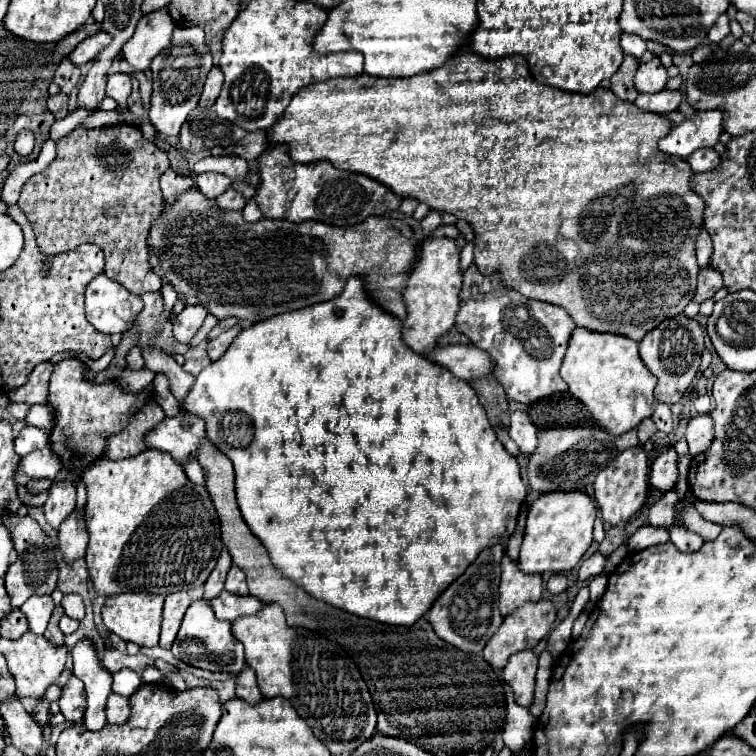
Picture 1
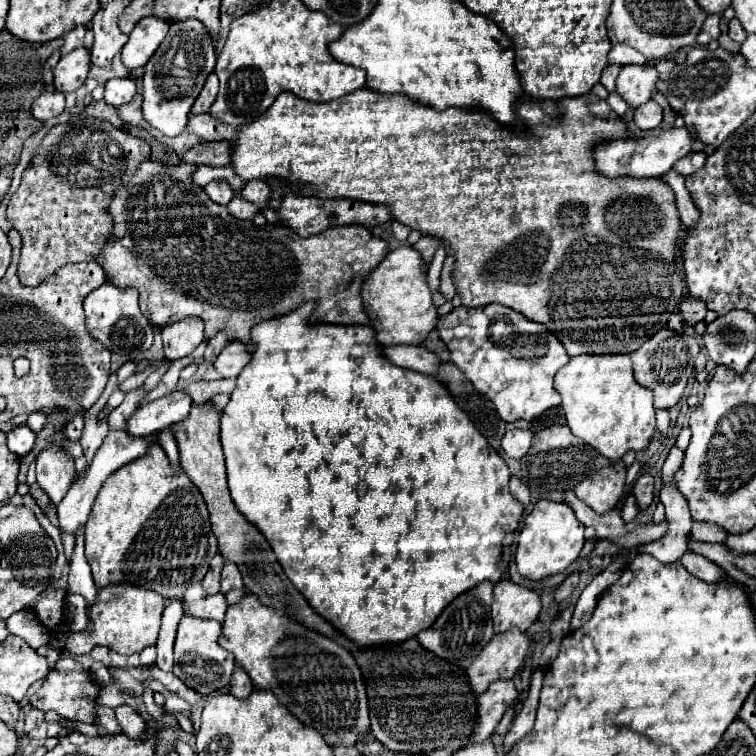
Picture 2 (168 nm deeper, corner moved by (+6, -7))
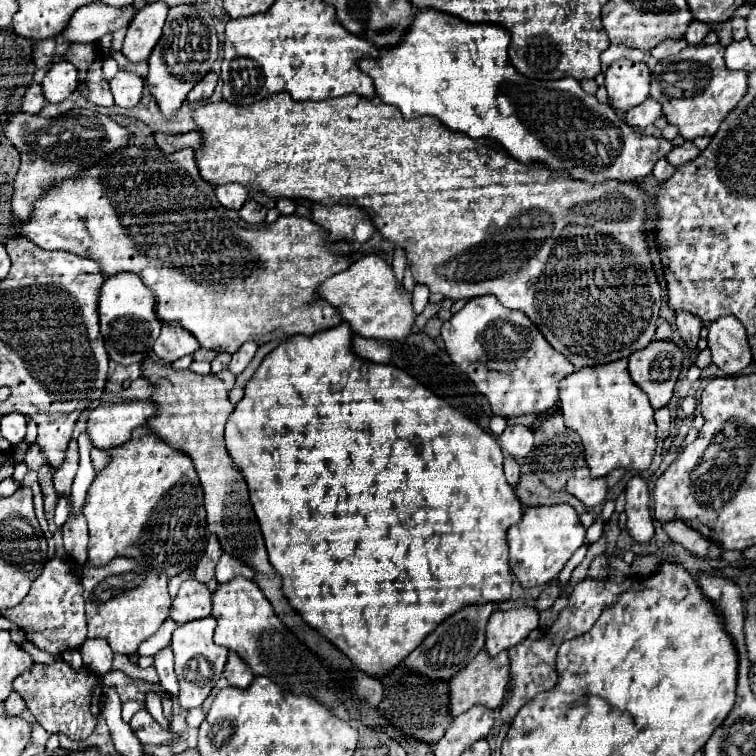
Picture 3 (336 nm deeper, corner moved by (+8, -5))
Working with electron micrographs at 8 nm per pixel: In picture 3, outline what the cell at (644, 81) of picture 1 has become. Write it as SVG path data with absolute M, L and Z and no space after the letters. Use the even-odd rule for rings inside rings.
M616 61L612 67L608 67L604 85L608 87L612 107L620 113L626 113L648 99L650 69L644 61Z

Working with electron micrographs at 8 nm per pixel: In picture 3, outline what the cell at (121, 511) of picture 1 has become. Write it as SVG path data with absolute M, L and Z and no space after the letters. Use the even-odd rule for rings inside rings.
M148 425L136 429L130 441L112 449L112 465L92 481L82 513L90 531L88 563L92 567L104 567L116 557L128 557L140 563L142 553L144 567L150 567L156 575L176 577L192 569L206 549L206 509L194 465L188 455L166 445Z

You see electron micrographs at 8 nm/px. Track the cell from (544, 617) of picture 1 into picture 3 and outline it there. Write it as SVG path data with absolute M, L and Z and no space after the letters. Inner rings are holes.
M482 649L462 671L458 671L450 679L450 687L452 687L452 715L456 717L456 715L464 713L466 709L470 709L476 703L488 705L490 709L500 707L508 681L510 681L510 655L508 655L508 651L498 653L496 657L492 657L492 655L488 655L486 649Z

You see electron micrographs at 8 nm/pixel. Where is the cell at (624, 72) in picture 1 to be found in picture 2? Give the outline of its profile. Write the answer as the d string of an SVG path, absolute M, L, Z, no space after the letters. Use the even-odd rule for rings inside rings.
M610 93L606 101L608 101L608 105L612 107L612 111L614 111L614 113L618 113L618 117L622 117L622 115L626 113L626 109L628 109L628 105L624 103L624 99L622 99L622 97L618 97L618 93Z

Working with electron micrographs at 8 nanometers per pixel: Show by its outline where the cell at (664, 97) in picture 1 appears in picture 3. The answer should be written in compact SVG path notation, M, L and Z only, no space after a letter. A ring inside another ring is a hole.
M646 99L642 105L636 105L634 109L626 111L626 121L628 121L628 125L632 125L634 129L646 129L646 127L652 125L660 115L662 115L660 103L654 101L654 99Z

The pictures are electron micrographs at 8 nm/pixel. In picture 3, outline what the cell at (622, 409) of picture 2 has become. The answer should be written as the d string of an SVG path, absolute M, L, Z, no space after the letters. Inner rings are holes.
M628 359L582 367L564 377L560 381L560 409L564 423L582 439L592 477L604 477L616 467L642 471L650 465L656 447L654 409L628 377Z

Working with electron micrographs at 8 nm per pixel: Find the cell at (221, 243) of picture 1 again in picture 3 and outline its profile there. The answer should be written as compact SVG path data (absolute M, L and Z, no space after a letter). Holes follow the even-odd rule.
M130 145L128 149L122 149L120 153L112 153L108 155L104 161L100 161L96 167L90 167L88 171L80 173L80 177L72 177L68 181L62 181L60 185L52 185L46 193L44 199L40 199L36 203L36 209L32 213L32 219L28 223L20 223L20 235L28 237L32 243L36 243L42 249L60 249L60 251L70 251L74 255L80 257L90 257L94 259L100 269L104 271L104 275L116 275L116 273L136 273L142 283L154 293L156 297L156 315L160 321L170 323L170 325L178 325L188 329L200 343L200 347L206 349L214 349L214 351L226 351L226 353L234 353L236 349L240 349L246 341L256 341L258 345L264 345L272 339L278 337L290 337L296 333L302 335L314 335L316 331L322 329L330 329L342 323L342 315L340 311L336 311L334 305L330 305L326 299L322 299L318 293L318 285L322 281L326 281L328 277L336 275L338 271L346 269L348 265L352 265L350 259L350 245L348 241L338 241L338 243L328 243L328 233L320 227L316 227L308 217L296 217L296 215L282 215L278 217L276 223L270 225L258 225L258 227L248 227L248 223L240 221L238 215L232 209L222 207L216 201L214 195L214 185L208 185L208 181L204 181L200 177L198 165L196 165L196 157L192 149L182 149L176 153L164 153L160 149L142 149L136 145Z

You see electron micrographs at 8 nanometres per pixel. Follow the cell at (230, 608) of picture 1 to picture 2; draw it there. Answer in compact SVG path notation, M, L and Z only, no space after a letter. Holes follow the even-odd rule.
M194 583L194 587L186 587L182 595L182 603L186 615L200 619L216 619L216 621L224 621L224 613L228 607L226 597L222 593L206 595L200 583Z

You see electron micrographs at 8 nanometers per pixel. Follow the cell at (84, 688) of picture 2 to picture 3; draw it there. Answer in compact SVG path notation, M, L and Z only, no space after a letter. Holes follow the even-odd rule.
M58 659L52 665L34 665L32 673L24 673L24 677L16 679L14 691L24 697L28 709L48 733L64 733L70 739L84 739L98 723L104 685L100 677L88 669L76 671L70 663Z

